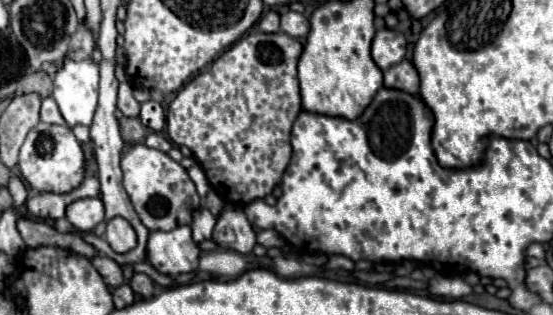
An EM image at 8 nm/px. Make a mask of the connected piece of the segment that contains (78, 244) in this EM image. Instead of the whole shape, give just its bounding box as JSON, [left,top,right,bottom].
[17,217,97,257]

